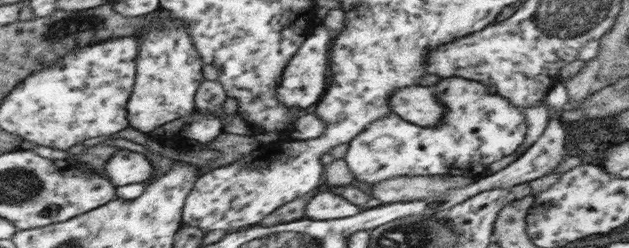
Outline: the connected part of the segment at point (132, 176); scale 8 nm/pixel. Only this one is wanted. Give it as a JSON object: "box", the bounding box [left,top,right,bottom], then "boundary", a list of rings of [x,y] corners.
{"box":[106,150,156,186],"boundary":[[[122,150],[109,160],[106,175],[114,186],[136,184],[148,181],[156,167],[143,154]]]}

